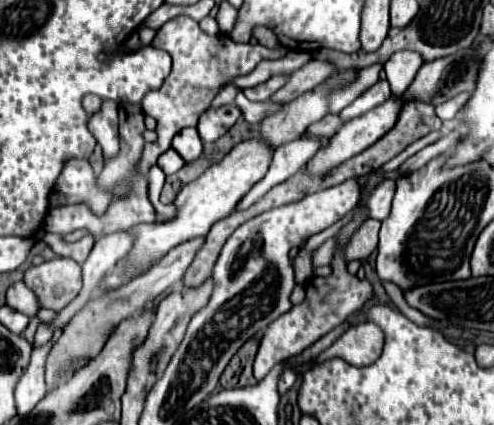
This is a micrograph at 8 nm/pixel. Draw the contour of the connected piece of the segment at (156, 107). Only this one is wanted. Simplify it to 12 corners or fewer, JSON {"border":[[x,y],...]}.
{"border":[[176,16],[152,48],[172,72],[142,108],[156,118],[136,172],[146,176],[172,138],[196,126],[220,88],[286,48],[208,36]]}

